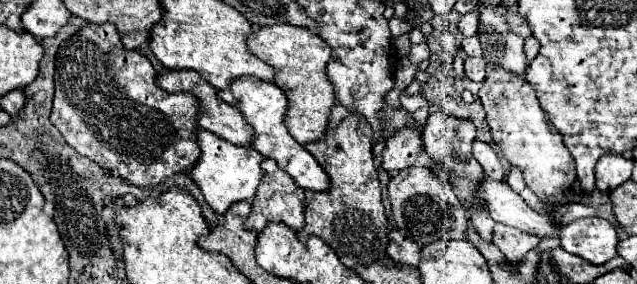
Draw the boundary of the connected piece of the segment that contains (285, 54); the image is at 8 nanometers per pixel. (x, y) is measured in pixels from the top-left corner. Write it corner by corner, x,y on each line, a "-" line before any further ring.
270,25
250,35
248,47
264,63
276,67
274,83
286,93
286,97
290,97
286,125
294,139
302,145
326,139
332,107
336,105
336,91
326,73
326,65
330,61
330,47
326,41
310,29
294,25

